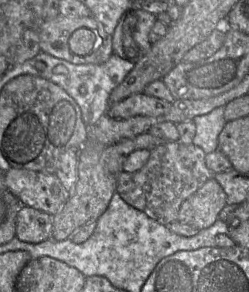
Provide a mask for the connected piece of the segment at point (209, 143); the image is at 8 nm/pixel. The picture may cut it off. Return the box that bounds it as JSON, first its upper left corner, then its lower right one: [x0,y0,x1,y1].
[191,107,227,154]

